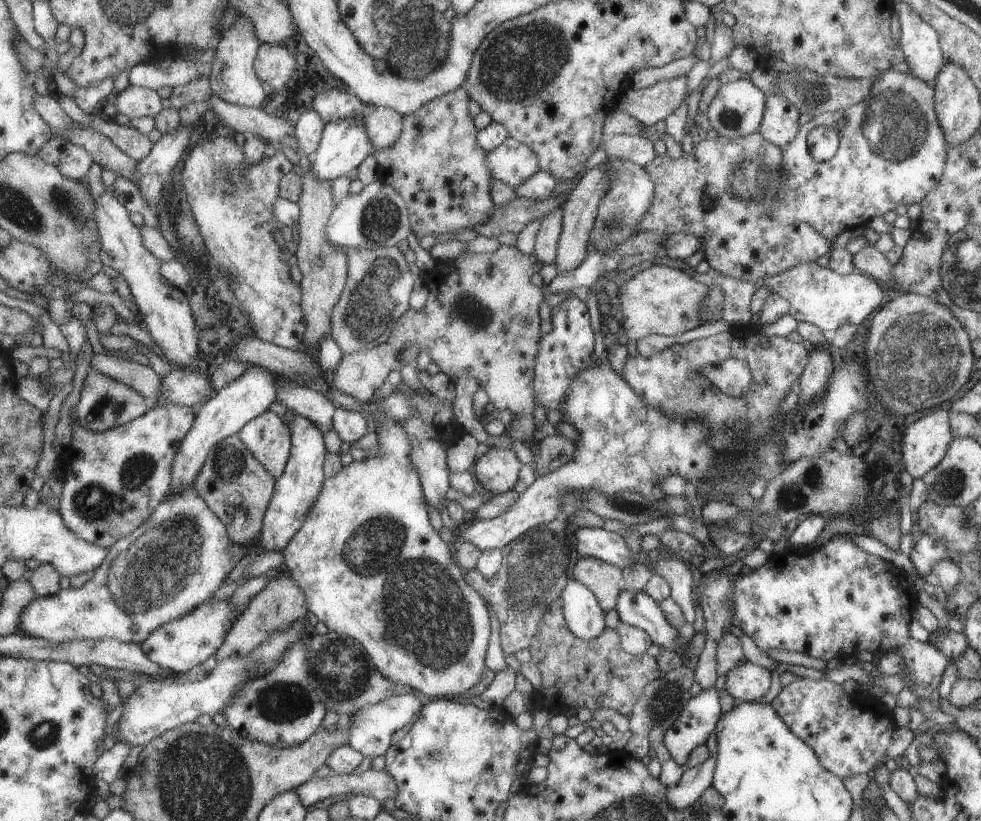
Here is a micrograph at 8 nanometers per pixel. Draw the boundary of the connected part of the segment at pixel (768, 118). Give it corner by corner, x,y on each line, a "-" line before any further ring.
768,95
766,102
766,116
763,118
763,123
759,127
759,132
765,140
780,148
786,148
798,136
800,130
800,110
786,100
784,96

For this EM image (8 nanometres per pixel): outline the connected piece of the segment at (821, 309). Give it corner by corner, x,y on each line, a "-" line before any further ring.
815,261
798,262
796,266
788,268
784,272
778,272
778,274
773,276
764,276
763,286
768,286
772,293
786,298
790,302
789,314
796,318
798,323
814,324
829,334
849,323
856,326
860,325
876,308
884,304
882,301
884,300
884,290
880,288
879,282
872,279
869,275
861,271
855,271
852,274
840,276
840,274
832,272
830,268
819,266

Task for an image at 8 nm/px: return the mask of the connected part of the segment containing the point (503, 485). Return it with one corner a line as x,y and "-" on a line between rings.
490,448
484,456
477,459
475,477
480,490
506,493
513,490
518,482
520,460
514,449

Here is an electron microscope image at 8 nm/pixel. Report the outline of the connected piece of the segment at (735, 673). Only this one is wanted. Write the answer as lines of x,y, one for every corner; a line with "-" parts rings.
748,661
726,674
724,688
736,702
755,702
768,692
771,684
771,671

